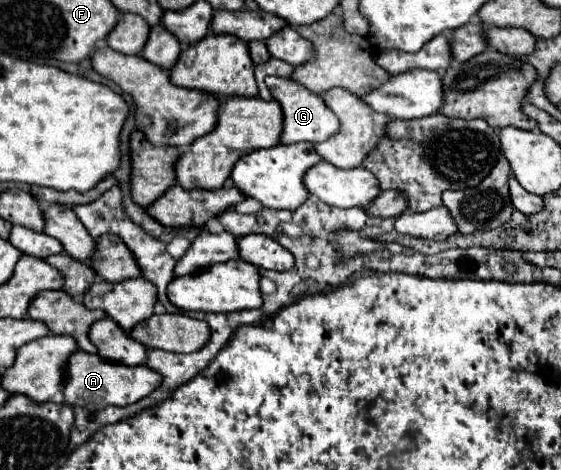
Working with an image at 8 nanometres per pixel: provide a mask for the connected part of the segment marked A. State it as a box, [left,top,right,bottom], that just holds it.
[63,349,161,411]

